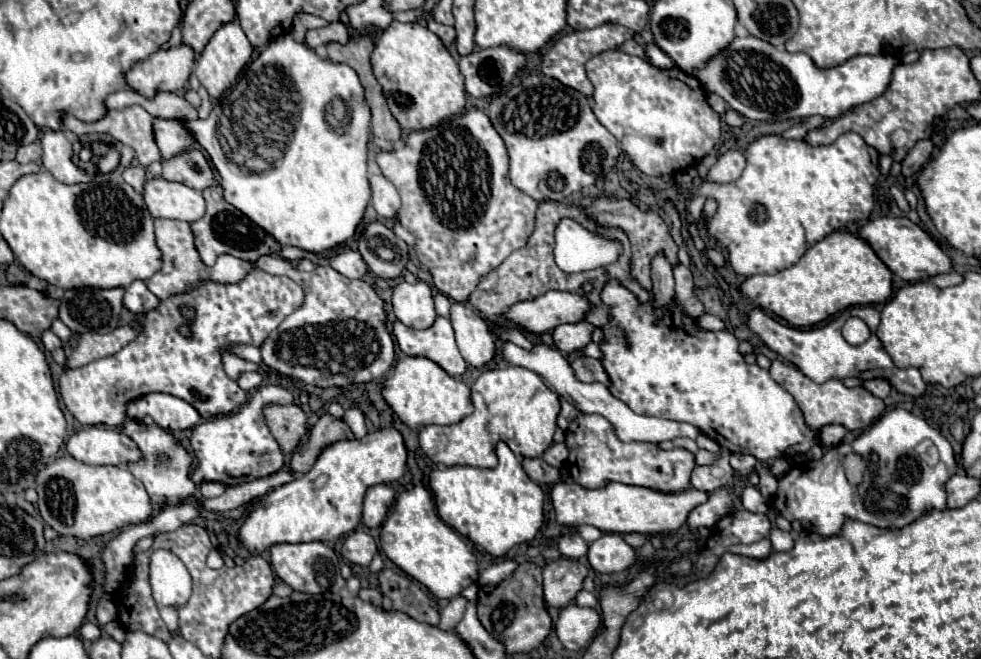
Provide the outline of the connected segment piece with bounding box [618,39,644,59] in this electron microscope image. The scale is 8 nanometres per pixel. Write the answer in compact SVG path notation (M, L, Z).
M634 39L624 41L618 49L620 49L620 51L624 51L624 53L628 53L628 55L638 55L638 57L642 57L642 59L644 59L644 47L642 47L638 41L634 41Z

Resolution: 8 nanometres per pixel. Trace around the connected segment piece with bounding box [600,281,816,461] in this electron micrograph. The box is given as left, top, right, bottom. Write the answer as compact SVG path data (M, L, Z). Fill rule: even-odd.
M618 281L606 283L602 291L602 301L610 307L610 325L604 329L606 341L600 345L604 359L602 365L612 379L610 391L614 397L630 405L634 413L642 415L654 415L662 419L674 419L674 421L686 421L694 423L702 433L706 433L710 439L720 437L726 443L720 443L728 447L732 453L744 451L748 455L754 455L758 461L774 461L780 457L790 457L796 453L806 453L816 443L816 433L806 427L800 407L796 405L794 397L780 387L768 371L760 369L758 365L746 365L744 357L738 353L738 339L728 331L702 331L698 329L696 321L682 315L678 307L672 307L670 311L664 309L664 313L672 313L674 317L680 317L680 327L674 321L658 323L658 309L654 309L650 303L638 305L636 297L618 285ZM626 339L630 341L630 349L626 349Z

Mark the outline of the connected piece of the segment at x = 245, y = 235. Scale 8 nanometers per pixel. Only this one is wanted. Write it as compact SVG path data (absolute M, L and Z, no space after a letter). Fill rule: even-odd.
M208 187L202 191L204 199L206 199L206 215L192 223L192 231L196 235L196 249L200 253L200 259L204 261L204 265L214 265L218 255L232 255L238 257L242 261L254 263L258 261L262 255L276 255L282 247L280 243L276 243L268 233L264 233L264 229L260 229L256 223L252 223L244 213L240 213L234 205L230 205L224 195L222 195L222 187Z

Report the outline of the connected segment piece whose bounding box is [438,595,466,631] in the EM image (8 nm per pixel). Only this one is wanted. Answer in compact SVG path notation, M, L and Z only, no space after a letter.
M458 595L458 597L454 597L444 609L442 609L442 617L440 617L440 629L444 629L444 631L450 631L460 619L462 619L462 615L464 615L464 609L466 609L466 599L462 597L462 595Z

